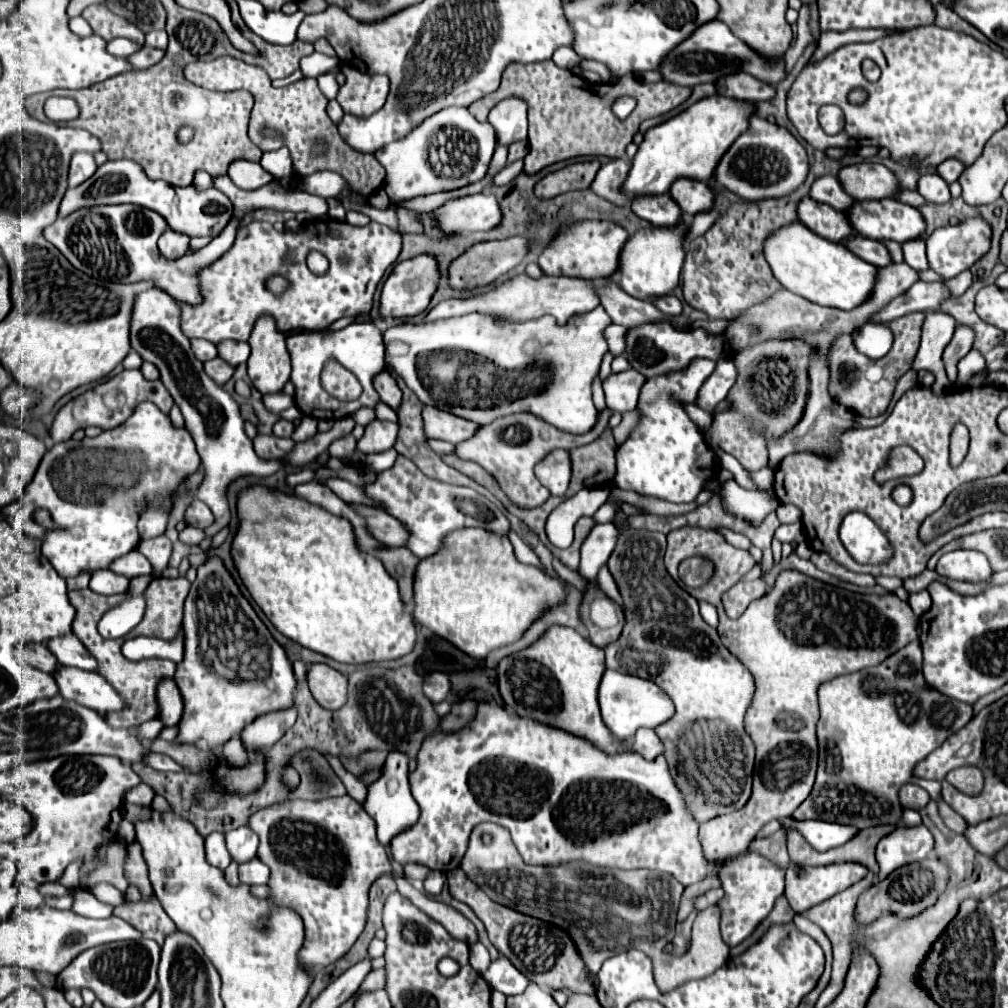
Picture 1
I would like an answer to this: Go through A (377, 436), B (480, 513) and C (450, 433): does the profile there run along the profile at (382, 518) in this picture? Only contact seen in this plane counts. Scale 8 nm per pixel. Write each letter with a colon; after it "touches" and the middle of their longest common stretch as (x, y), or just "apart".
A: apart
B: touches (398, 522)
C: apart

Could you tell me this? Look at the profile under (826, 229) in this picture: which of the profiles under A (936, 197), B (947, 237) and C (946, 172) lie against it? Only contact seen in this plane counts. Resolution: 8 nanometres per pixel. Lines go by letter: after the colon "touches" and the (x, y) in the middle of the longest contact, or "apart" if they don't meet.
A: apart
B: apart
C: apart

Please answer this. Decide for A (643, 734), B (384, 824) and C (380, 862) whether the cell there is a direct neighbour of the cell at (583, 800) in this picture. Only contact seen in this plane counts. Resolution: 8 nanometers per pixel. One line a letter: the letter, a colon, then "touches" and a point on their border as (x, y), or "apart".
A: touches (642, 755)
B: touches (417, 805)
C: touches (389, 854)

